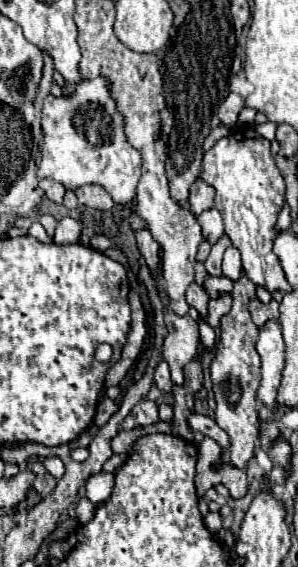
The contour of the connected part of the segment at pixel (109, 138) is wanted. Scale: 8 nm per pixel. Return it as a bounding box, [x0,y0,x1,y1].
[38,78,140,206]

